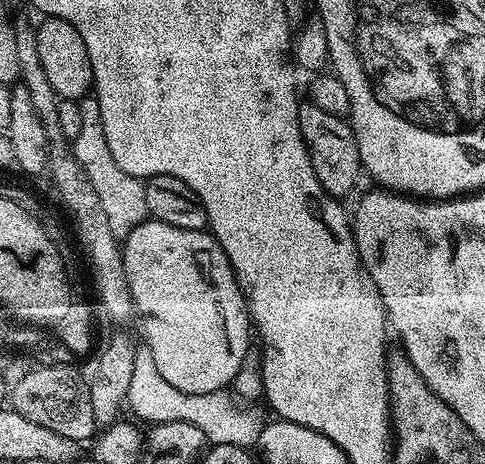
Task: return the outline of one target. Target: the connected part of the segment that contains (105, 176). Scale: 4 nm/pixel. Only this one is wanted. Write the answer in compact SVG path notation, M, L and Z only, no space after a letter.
M94 97L79 100L82 109L82 126L78 128L78 137L70 142L72 152L78 165L86 173L90 185L94 185L94 193L98 193L98 201L102 205L102 213L106 217L106 225L112 238L123 241L139 223L149 218L146 209L146 189L141 180L135 179L126 169L118 169L118 161L110 153L110 145L106 145L106 133L102 129L100 106Z

